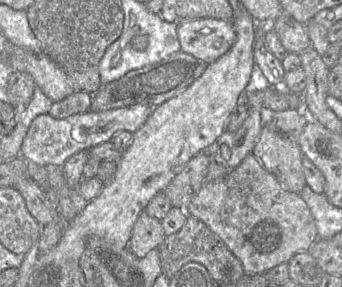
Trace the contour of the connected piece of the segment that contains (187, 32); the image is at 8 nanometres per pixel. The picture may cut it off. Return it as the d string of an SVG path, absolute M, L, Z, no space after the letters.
M200 18L178 23L181 50L208 65L228 52L236 41L232 21Z

